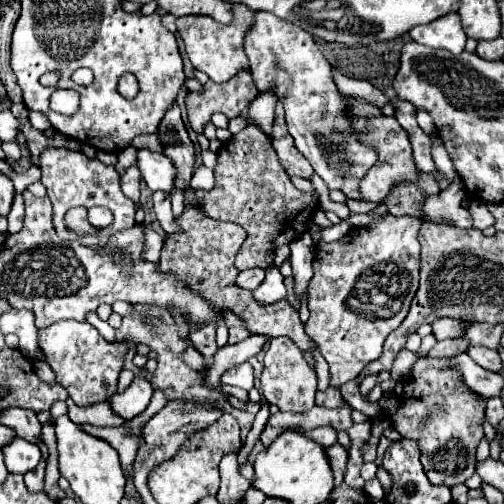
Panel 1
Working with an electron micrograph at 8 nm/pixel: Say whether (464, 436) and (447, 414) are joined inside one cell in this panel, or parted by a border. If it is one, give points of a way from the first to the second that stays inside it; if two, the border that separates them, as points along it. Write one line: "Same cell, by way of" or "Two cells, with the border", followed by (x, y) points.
Same cell, by way of (457, 425)

